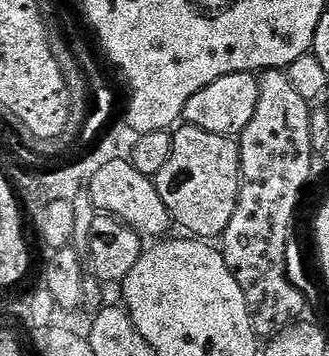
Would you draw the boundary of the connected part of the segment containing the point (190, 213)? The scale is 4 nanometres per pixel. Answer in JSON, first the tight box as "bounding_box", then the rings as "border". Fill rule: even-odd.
{"bounding_box":[152,125,242,240],"border":[[[179,125],[172,134],[172,152],[164,168],[152,179],[156,192],[170,213],[171,223],[175,227],[183,226],[187,235],[199,240],[218,240],[228,228],[228,220],[232,220],[232,212],[236,210],[238,193],[242,183],[242,165],[238,143],[234,138],[225,138],[212,132],[204,132],[204,128]]]}

